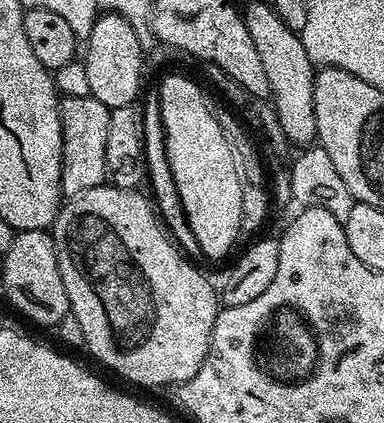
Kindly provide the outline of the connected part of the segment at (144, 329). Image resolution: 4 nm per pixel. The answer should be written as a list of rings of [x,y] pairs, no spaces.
[[[112,185],[87,189],[82,195],[72,196],[58,211],[51,234],[69,310],[83,328],[84,350],[129,383],[172,388],[199,373],[199,365],[207,357],[219,295],[197,265],[182,254],[167,234],[154,204],[141,193]]]

